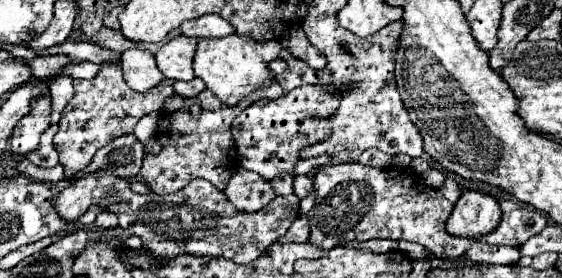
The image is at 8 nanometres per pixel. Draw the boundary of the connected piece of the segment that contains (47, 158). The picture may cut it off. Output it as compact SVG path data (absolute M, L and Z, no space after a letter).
M52 99L52 123L50 123L48 131L44 131L44 135L40 139L40 147L36 151L32 151L32 155L28 155L28 159L32 163L36 163L38 167L54 167L58 163L58 153L52 145L52 137L58 131L58 119L66 105L68 103L56 103L56 99Z

